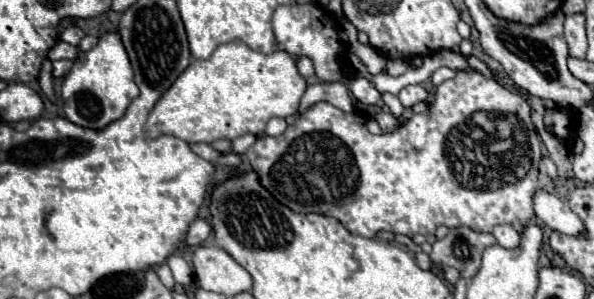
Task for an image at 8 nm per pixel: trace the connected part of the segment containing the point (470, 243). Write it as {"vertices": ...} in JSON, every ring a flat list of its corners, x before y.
{"vertices":[[469,227,449,229,447,237,433,243,431,259,455,267,461,277,471,279,481,267,481,253,485,247,493,245,495,237,491,233,477,233]]}

